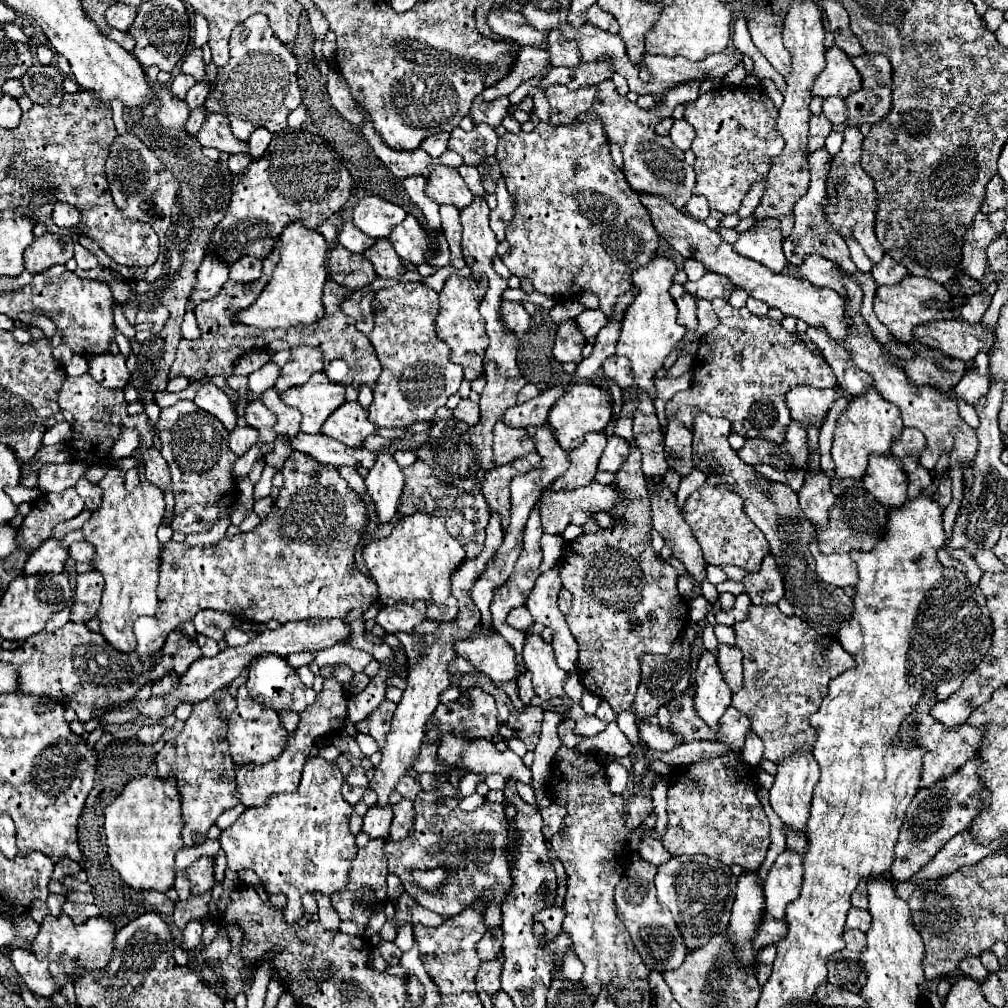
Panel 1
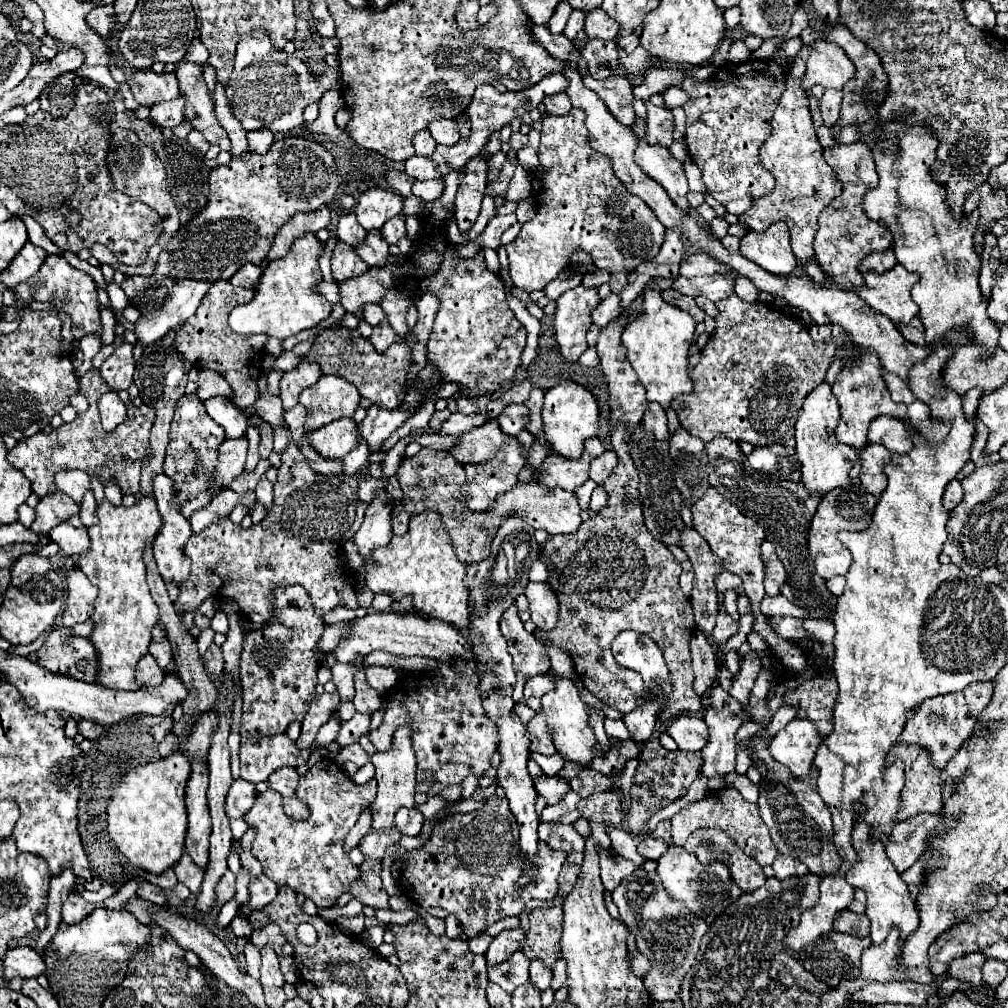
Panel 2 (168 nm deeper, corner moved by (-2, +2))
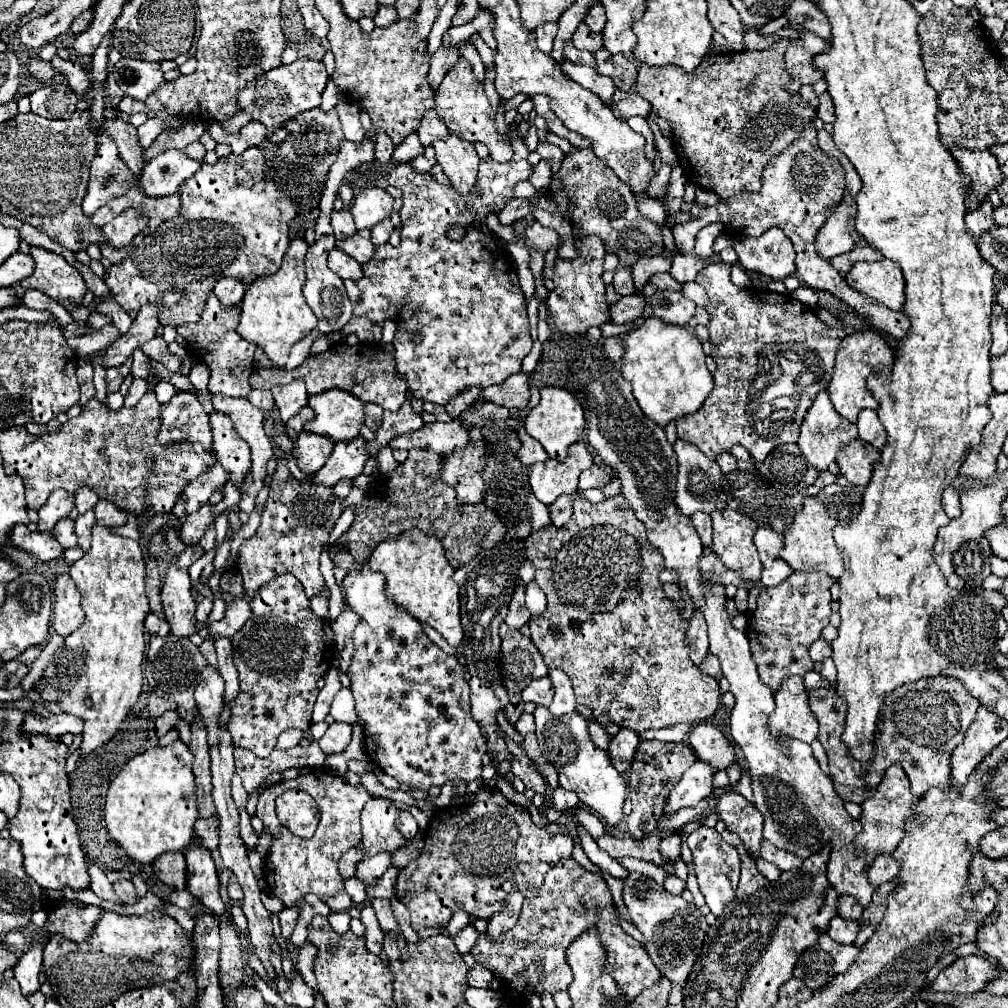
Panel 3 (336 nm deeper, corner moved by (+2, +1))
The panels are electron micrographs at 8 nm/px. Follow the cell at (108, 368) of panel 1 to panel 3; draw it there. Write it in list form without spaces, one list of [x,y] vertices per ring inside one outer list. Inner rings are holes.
[[[127,359],[125,363],[121,363],[119,367],[107,367],[107,393],[115,393],[119,391],[119,385],[123,383],[123,379],[131,373],[131,359]]]

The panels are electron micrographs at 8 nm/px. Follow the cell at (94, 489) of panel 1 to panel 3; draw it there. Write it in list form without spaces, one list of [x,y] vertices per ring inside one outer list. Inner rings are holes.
[[[87,511],[75,519],[75,533],[79,535],[79,547],[83,551],[89,549],[91,543],[91,527],[95,525],[95,515],[93,511]]]

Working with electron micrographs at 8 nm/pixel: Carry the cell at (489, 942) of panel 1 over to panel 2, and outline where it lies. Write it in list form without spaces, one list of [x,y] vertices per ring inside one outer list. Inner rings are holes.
[[[483,932],[483,934],[479,934],[479,936],[475,936],[475,938],[469,940],[469,950],[473,954],[485,954],[485,950],[487,950],[489,944],[491,944],[491,936]]]

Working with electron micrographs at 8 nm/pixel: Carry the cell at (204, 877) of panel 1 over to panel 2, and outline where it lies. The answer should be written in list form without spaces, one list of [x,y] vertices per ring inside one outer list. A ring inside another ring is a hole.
[[[183,854],[175,864],[173,864],[175,876],[181,884],[185,884],[193,894],[197,894],[201,890],[201,880],[203,880],[203,870],[199,870],[199,866],[195,866],[195,862],[191,862],[189,854]]]

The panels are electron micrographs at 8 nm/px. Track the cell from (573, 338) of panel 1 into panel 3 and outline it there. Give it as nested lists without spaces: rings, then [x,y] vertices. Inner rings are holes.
[[[591,235],[585,239],[575,241],[579,249],[579,257],[573,261],[561,261],[557,259],[555,265],[555,289],[547,297],[547,307],[553,317],[553,323],[561,331],[561,335],[567,335],[571,339],[577,339],[583,335],[589,327],[599,327],[607,321],[607,301],[605,301],[605,283],[601,279],[603,275],[603,259],[605,259],[605,245],[599,237]]]

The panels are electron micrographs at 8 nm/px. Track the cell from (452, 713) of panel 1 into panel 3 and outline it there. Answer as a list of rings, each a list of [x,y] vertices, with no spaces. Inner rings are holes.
[[[355,559],[355,563],[359,565],[359,569],[351,569],[349,575],[345,577],[343,581],[343,589],[345,589],[345,601],[347,605],[357,613],[361,615],[361,623],[355,627],[353,631],[353,643],[355,643],[355,655],[353,655],[353,661],[351,661],[351,667],[349,667],[349,677],[351,677],[351,691],[353,691],[353,697],[355,697],[355,711],[357,715],[365,721],[365,751],[371,759],[371,763],[375,763],[377,767],[381,767],[387,775],[395,777],[399,783],[407,783],[415,789],[421,789],[421,791],[429,791],[433,785],[441,787],[445,781],[451,781],[451,779],[463,779],[463,781],[475,781],[481,777],[481,757],[483,753],[487,751],[485,743],[483,743],[483,737],[479,733],[479,727],[473,723],[471,719],[471,713],[469,713],[469,683],[465,681],[466,668],[457,661],[455,655],[447,655],[443,653],[421,629],[419,621],[407,613],[403,607],[391,603],[385,595],[383,595],[383,589],[385,589],[385,577],[381,573],[375,573],[369,569],[369,559]]]

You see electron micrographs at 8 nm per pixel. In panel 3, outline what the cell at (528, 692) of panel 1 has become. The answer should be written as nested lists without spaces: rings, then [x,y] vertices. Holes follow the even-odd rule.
[[[549,677],[531,681],[525,689],[523,689],[523,699],[525,701],[533,701],[539,705],[549,705],[553,701],[553,685],[549,681]]]

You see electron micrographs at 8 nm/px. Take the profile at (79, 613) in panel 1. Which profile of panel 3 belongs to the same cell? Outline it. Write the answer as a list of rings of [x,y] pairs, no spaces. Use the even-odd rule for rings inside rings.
[[[59,575],[55,585],[55,603],[53,603],[53,629],[59,635],[73,633],[85,619],[81,609],[79,587],[71,579],[71,575]]]

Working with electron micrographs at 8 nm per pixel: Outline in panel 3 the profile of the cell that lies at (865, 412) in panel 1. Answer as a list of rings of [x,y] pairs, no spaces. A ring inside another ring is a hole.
[[[855,331],[853,335],[847,335],[839,349],[837,349],[837,359],[835,359],[835,369],[833,369],[833,379],[827,387],[829,397],[833,401],[835,411],[847,419],[849,423],[857,423],[857,415],[863,409],[877,409],[879,403],[873,399],[871,391],[867,389],[867,377],[873,371],[887,373],[891,371],[891,363],[895,361],[891,349],[887,349],[887,343],[875,333],[875,331]]]

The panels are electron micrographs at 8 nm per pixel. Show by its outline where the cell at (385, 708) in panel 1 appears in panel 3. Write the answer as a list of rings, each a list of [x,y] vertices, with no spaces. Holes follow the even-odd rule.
[[[333,723],[333,725],[329,725],[327,733],[319,739],[319,745],[321,745],[323,753],[325,755],[341,753],[351,741],[351,733],[353,733],[353,727],[347,725],[347,723]]]

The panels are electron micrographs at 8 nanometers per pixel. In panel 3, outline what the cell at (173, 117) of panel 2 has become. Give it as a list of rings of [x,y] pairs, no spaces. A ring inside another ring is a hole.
[[[159,117],[147,119],[143,125],[139,125],[137,131],[139,131],[139,143],[141,143],[141,147],[149,147],[163,129],[165,129],[165,121],[159,119]]]

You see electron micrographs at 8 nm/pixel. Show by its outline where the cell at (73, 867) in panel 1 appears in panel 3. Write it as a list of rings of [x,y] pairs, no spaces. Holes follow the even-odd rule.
[[[39,939],[33,947],[29,947],[25,951],[25,955],[21,955],[19,963],[15,965],[13,973],[15,973],[15,979],[19,981],[21,985],[21,991],[23,995],[29,995],[33,991],[39,989],[39,971],[41,971],[41,953],[43,953],[43,939]]]

